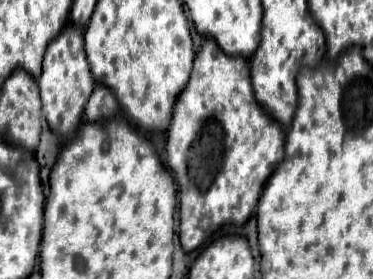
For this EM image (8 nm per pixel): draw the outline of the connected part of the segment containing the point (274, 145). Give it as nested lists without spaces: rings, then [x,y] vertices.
[[[206,40],[196,54],[188,86],[176,100],[166,142],[168,166],[180,188],[180,244],[186,252],[196,250],[218,226],[244,224],[252,216],[264,182],[284,156],[284,136],[282,124],[254,98],[248,60],[244,56],[226,56],[214,40]]]

